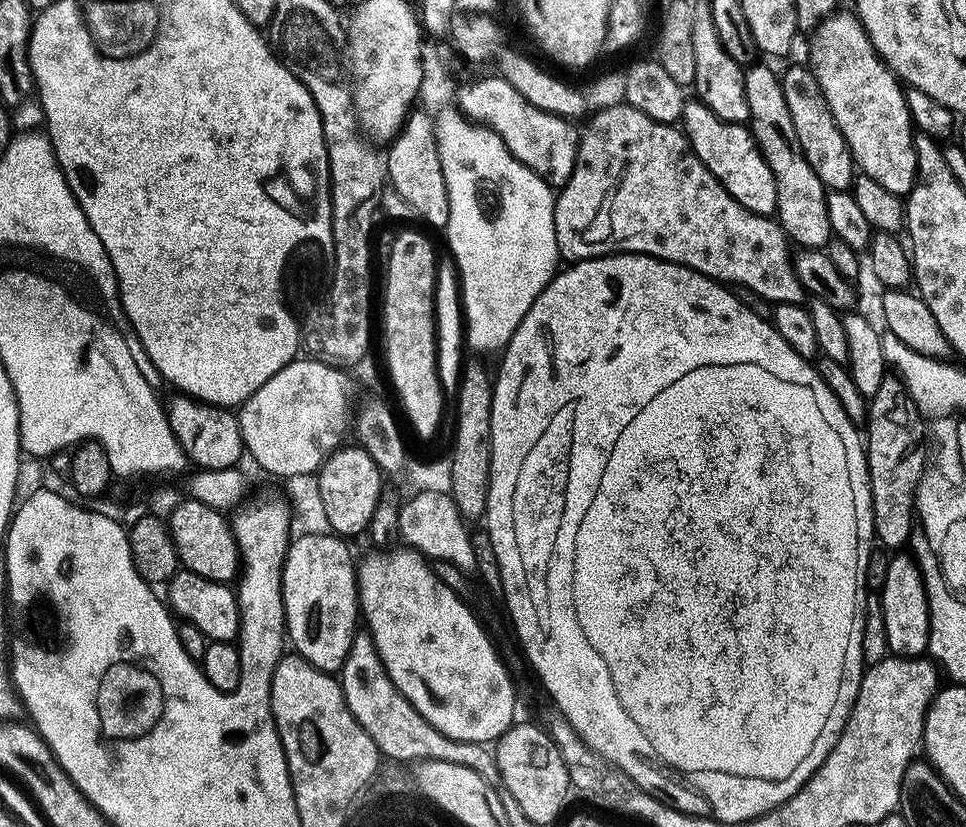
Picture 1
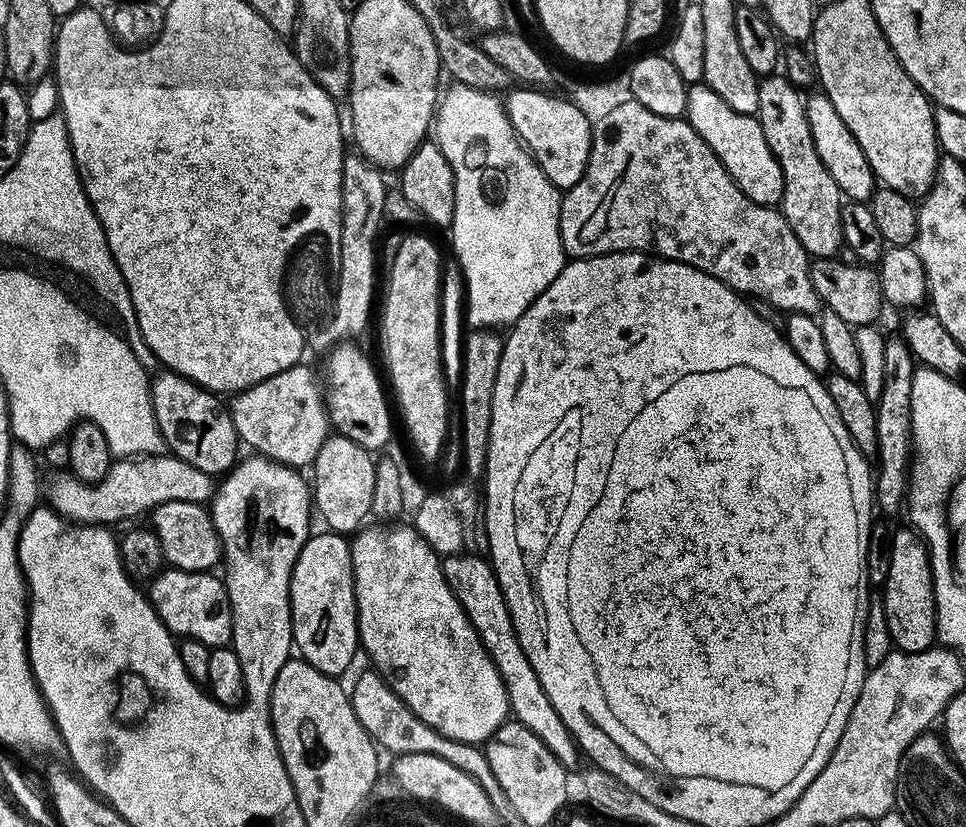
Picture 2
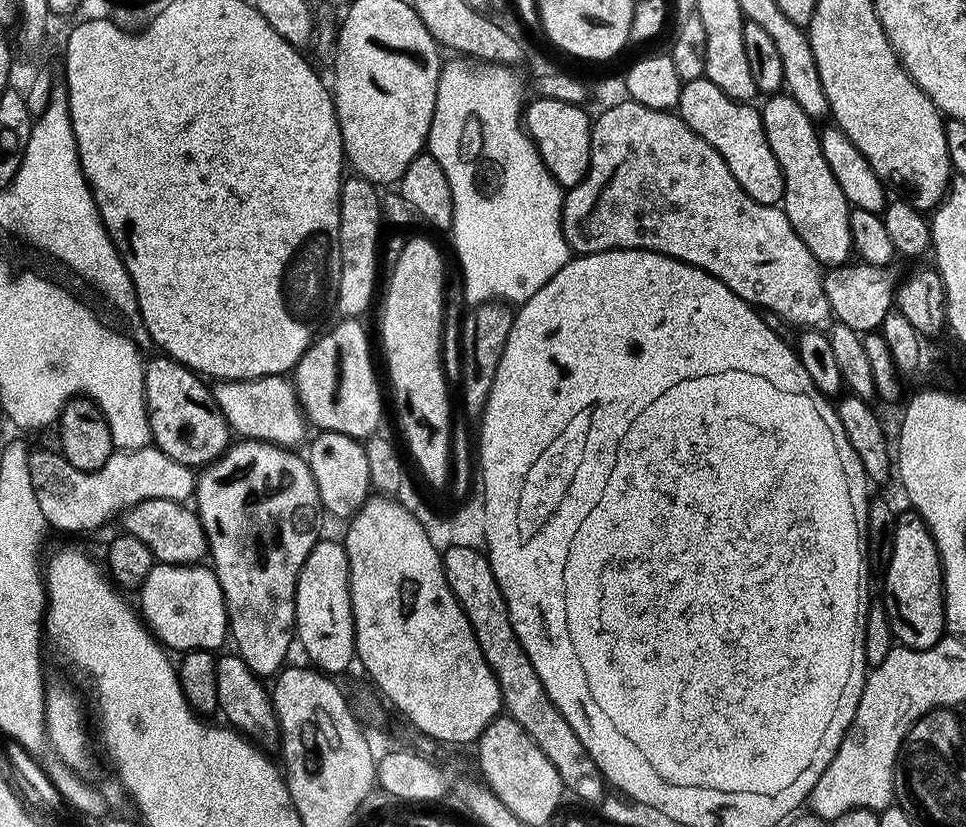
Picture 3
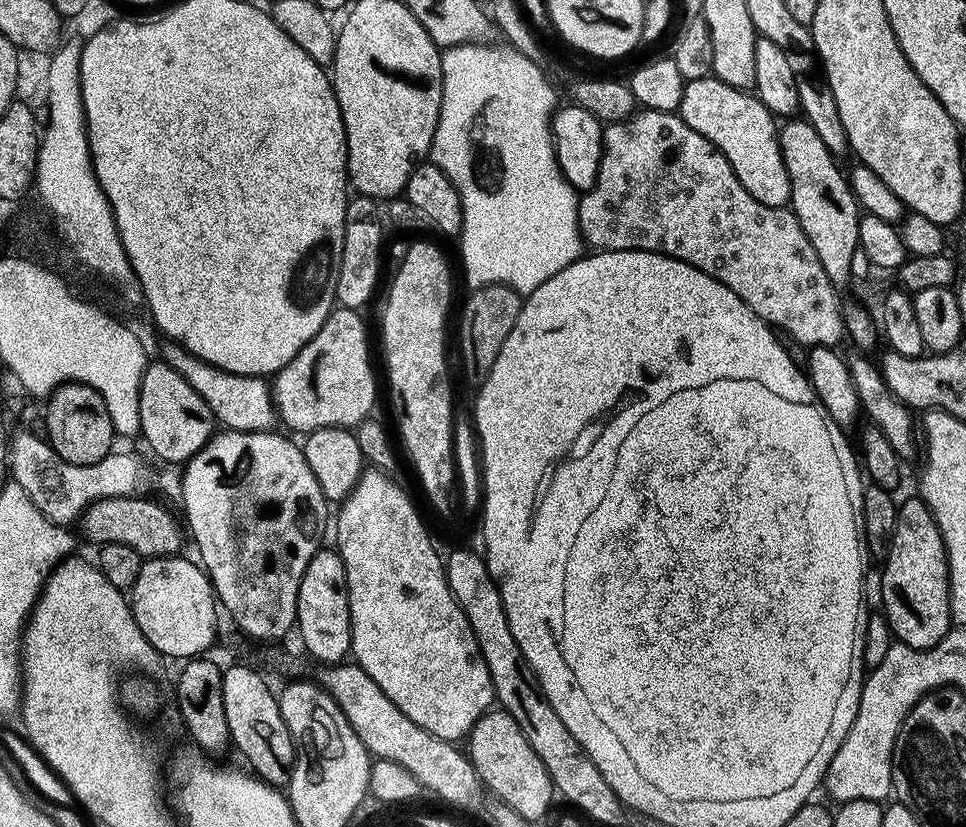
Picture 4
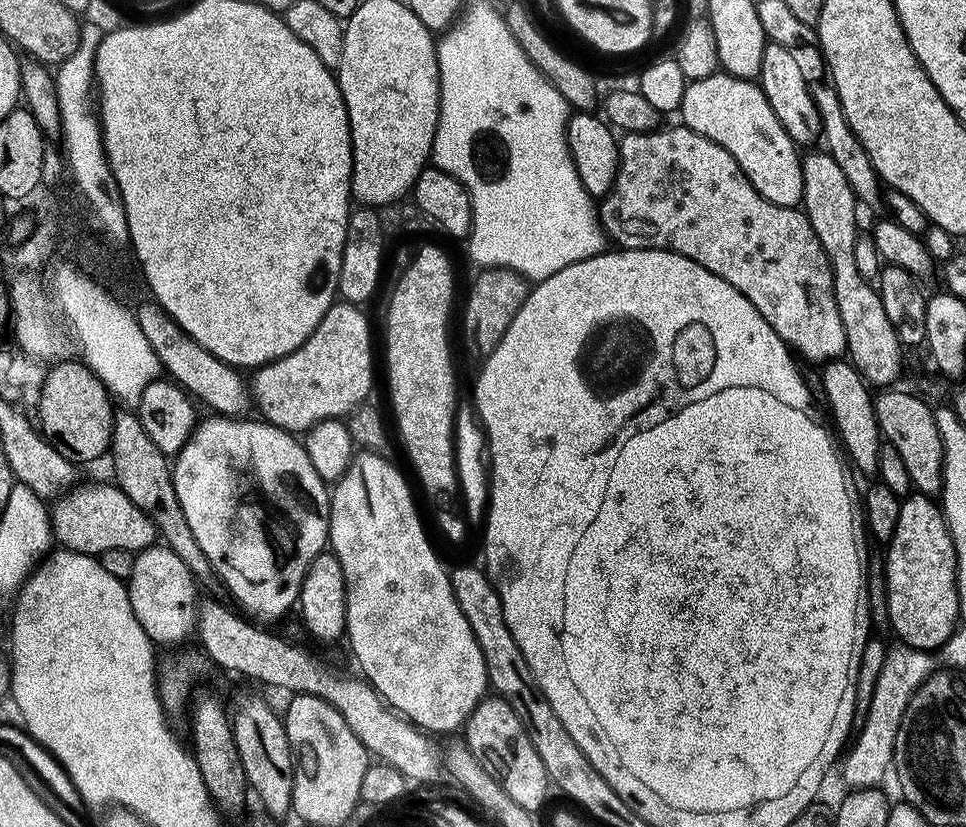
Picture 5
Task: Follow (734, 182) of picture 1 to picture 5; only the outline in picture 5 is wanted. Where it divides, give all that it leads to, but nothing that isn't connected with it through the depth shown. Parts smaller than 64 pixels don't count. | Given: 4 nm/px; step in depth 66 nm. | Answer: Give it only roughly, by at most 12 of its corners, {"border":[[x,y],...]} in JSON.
{"border":[[756,80],[687,85],[682,124],[774,206],[804,199],[798,146]]}

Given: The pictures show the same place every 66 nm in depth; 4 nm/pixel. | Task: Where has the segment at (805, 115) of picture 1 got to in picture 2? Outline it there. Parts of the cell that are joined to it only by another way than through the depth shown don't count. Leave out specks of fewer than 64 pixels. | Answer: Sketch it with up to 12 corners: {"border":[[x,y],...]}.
{"border":[[820,90],[804,101],[822,166],[841,197],[868,202],[872,168]]}

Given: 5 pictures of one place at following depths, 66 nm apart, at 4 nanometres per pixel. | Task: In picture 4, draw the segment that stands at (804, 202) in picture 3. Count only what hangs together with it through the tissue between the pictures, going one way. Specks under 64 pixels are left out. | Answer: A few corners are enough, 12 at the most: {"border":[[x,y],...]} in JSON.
{"border":[[814,126],[778,128],[790,207],[833,282],[852,276],[862,209]]}

